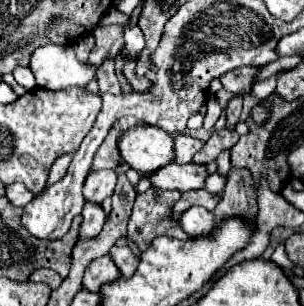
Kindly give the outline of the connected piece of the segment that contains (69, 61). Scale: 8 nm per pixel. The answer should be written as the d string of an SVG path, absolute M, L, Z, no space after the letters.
M42 45L30 57L30 71L36 77L36 87L42 89L66 89L70 85L86 87L96 71L90 65L84 65L76 59L72 47L62 45Z

